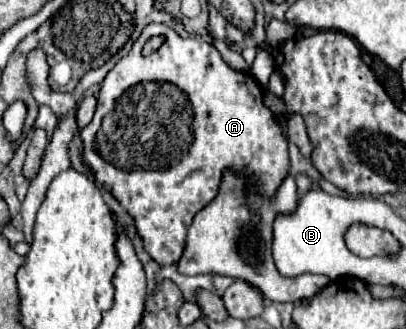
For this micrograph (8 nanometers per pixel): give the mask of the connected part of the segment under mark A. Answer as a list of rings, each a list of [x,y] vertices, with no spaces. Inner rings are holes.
[[[149,24],[131,52],[105,76],[97,98],[97,112],[81,130],[81,140],[87,172],[131,214],[145,250],[161,266],[175,264],[181,252],[185,252],[185,232],[193,216],[217,196],[225,168],[229,172],[241,172],[249,180],[249,192],[265,192],[265,196],[273,196],[281,180],[289,176],[287,140],[273,112],[263,104],[261,84],[251,74],[233,70],[213,44],[197,38],[181,38],[165,24]],[[153,36],[165,36],[165,42],[159,50],[143,56],[141,50]],[[259,164],[261,174],[247,174]]]

